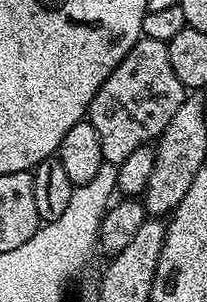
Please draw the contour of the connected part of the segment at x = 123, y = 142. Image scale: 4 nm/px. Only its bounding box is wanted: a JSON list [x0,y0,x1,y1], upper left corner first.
[87,38,187,163]

